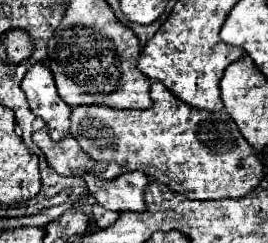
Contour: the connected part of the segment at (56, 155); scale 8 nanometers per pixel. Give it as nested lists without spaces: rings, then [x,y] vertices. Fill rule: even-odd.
[[[44,127],[42,131],[34,133],[34,143],[46,155],[48,165],[60,175],[84,177],[86,173],[94,173],[96,177],[102,177],[100,173],[108,169],[108,165],[94,161],[88,153],[82,153],[78,141],[72,135],[64,137],[62,141],[52,141]]]

